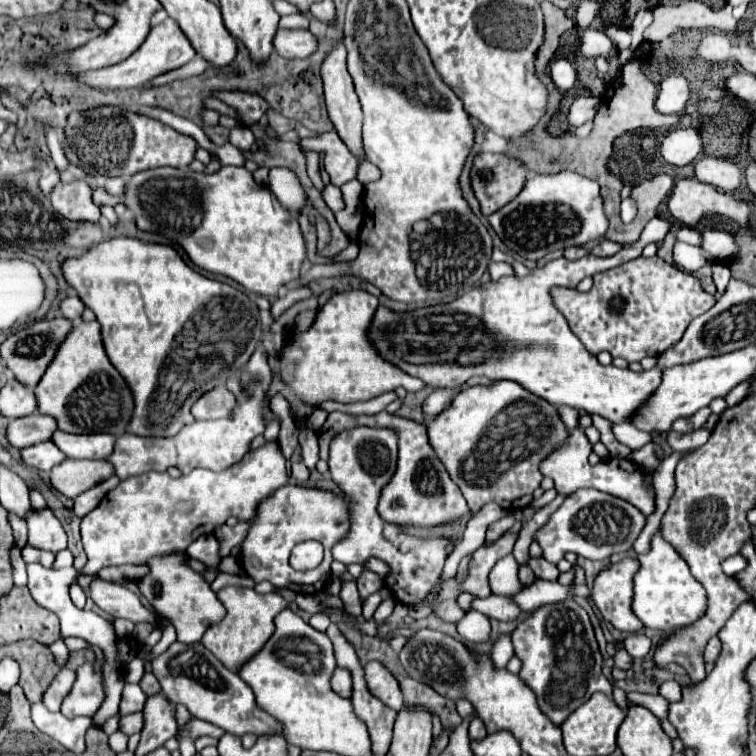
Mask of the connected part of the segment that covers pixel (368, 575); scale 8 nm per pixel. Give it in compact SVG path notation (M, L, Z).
M363 571L363 575L357 579L357 587L359 587L359 595L365 599L381 589L381 577L373 571Z

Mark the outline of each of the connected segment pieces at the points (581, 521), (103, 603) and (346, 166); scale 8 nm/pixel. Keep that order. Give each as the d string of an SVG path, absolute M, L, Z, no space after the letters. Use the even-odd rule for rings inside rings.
M579 489L571 493L565 503L551 515L549 523L535 533L535 541L539 541L543 547L543 557L553 565L557 565L567 551L573 551L575 555L587 557L591 561L603 561L615 553L629 551L645 527L645 521L647 517L639 509L615 495L597 489Z
M101 579L93 581L91 583L91 597L111 617L129 619L133 623L149 623L149 625L155 625L157 629L171 625L171 621L167 621L167 617L141 605L137 595L119 583L101 581Z
M325 133L325 135L301 139L301 145L303 149L325 153L325 169L331 177L331 183L341 185L355 179L359 161L351 157L351 151L345 147L345 143L339 139L337 133Z

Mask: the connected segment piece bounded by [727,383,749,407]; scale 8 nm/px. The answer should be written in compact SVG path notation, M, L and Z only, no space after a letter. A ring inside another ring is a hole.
M741 383L741 385L737 385L737 387L727 395L727 405L731 407L731 405L737 405L741 399L745 399L747 389L749 389L749 383Z

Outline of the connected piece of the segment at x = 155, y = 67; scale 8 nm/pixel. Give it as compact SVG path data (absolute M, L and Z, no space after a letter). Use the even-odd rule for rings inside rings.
M165 19L163 23L151 27L147 39L143 41L143 45L125 61L111 65L111 67L103 67L99 71L85 71L77 77L79 83L99 89L99 91L117 91L117 89L133 89L133 87L143 87L147 81L151 81L153 77L167 73L171 69L177 69L181 65L185 65L187 61L191 61L195 57L195 49L191 47L189 39L183 35L181 27L173 21L173 19Z

